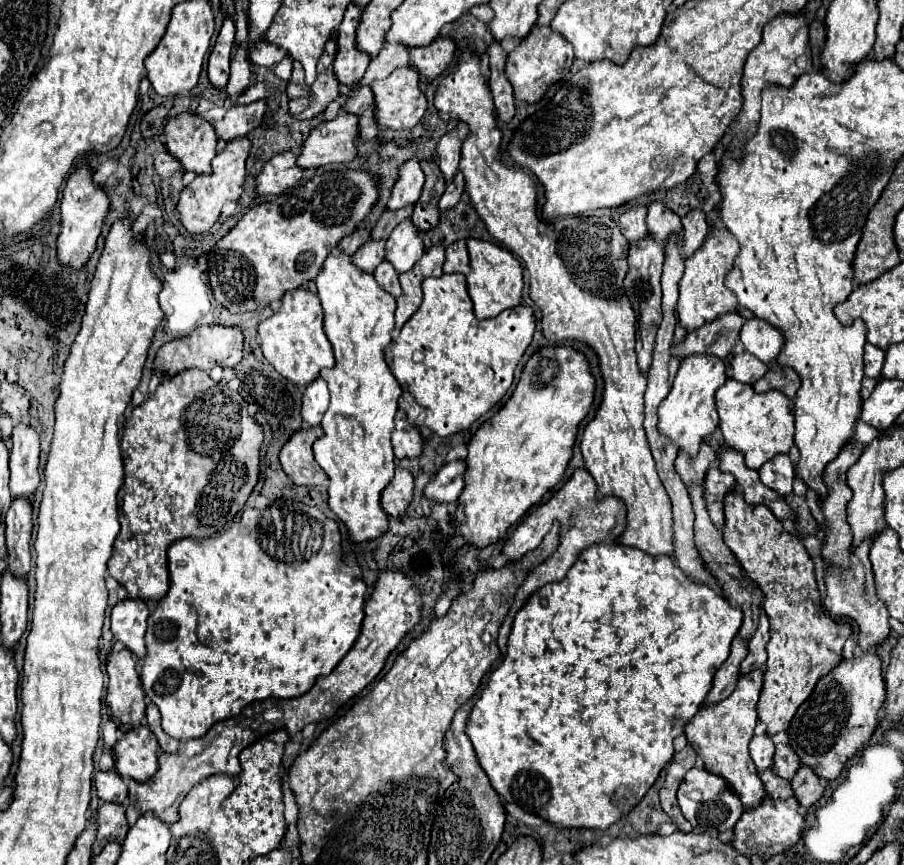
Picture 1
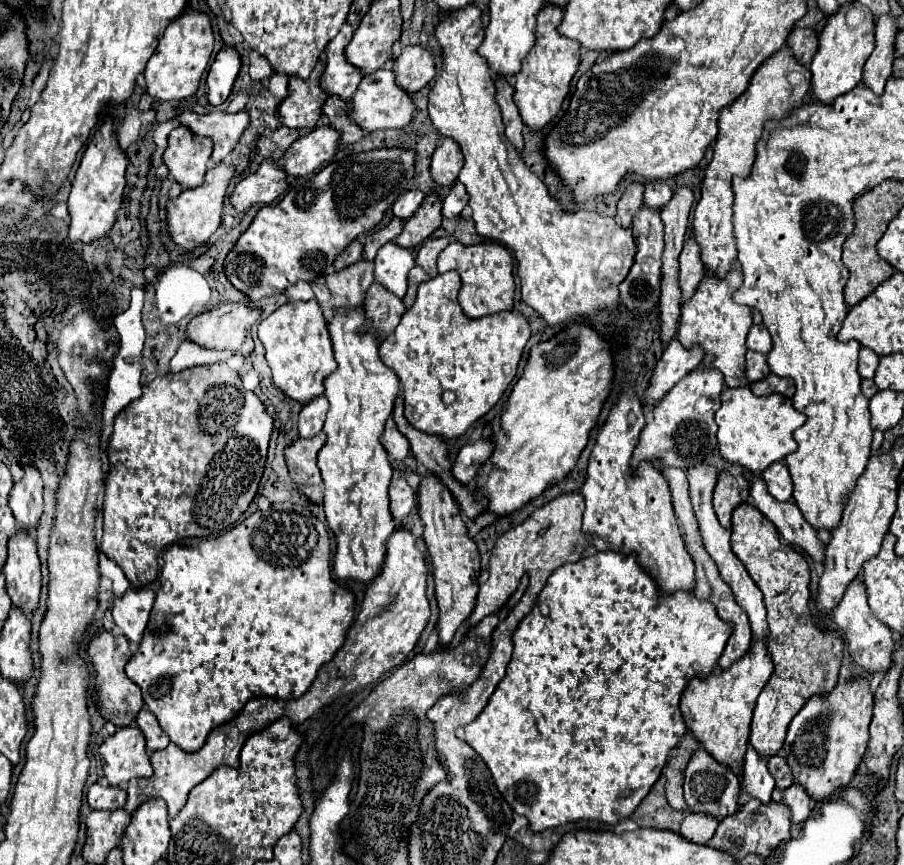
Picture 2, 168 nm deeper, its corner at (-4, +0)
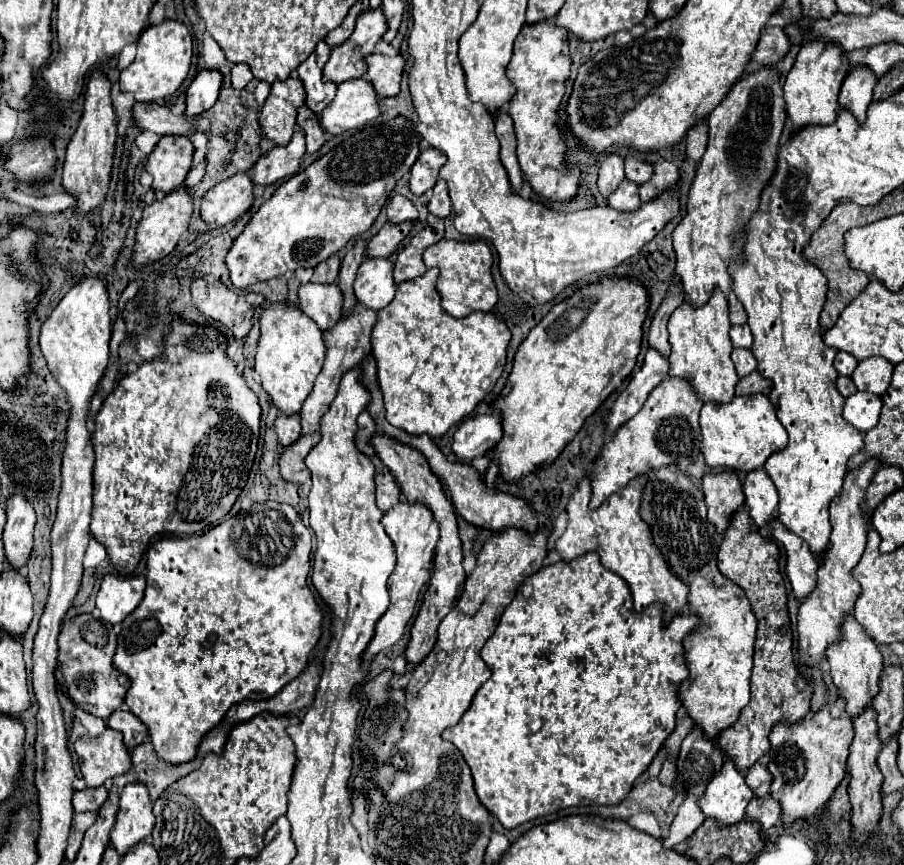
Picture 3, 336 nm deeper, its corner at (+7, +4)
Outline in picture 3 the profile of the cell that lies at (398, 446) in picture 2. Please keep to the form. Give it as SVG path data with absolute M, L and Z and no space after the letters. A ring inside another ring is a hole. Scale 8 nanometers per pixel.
M362 411L362 413L358 415L358 431L356 431L354 443L356 443L358 451L362 451L362 453L368 455L368 457L374 457L374 449L368 445L370 437L374 435L374 431L376 431L374 421L370 419L370 415L368 415L366 411Z

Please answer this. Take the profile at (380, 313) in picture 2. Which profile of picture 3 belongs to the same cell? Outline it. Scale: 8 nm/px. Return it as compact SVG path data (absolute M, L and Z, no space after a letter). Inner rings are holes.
M356 305L352 315L346 319L340 319L330 331L324 333L324 343L326 343L326 361L324 367L318 375L318 379L314 381L314 389L310 393L310 397L304 401L304 407L300 411L300 423L302 423L302 435L312 435L318 431L320 427L320 419L326 411L326 407L330 407L330 401L334 401L336 391L338 391L338 383L342 379L342 375L350 369L354 369L356 365L362 363L362 359L370 353L370 333L372 327L376 323L376 311L370 311L362 305Z

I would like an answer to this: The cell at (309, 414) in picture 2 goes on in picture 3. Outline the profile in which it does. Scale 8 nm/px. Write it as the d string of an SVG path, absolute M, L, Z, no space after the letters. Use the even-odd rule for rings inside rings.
M280 415L276 419L274 431L278 435L278 443L282 447L288 447L290 443L294 443L300 437L300 415Z

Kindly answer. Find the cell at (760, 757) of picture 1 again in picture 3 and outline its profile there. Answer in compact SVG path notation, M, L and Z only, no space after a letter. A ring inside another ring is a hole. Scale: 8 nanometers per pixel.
M728 759L722 765L722 771L718 771L718 775L708 783L698 805L708 819L718 823L718 827L728 827L744 817L746 805L752 797L754 793L746 785L744 775Z

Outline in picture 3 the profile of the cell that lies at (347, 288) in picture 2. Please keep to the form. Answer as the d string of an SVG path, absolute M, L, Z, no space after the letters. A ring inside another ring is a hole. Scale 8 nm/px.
M306 283L298 291L298 309L306 313L320 331L328 331L340 317L342 311L342 293L336 283L332 285L318 285Z

